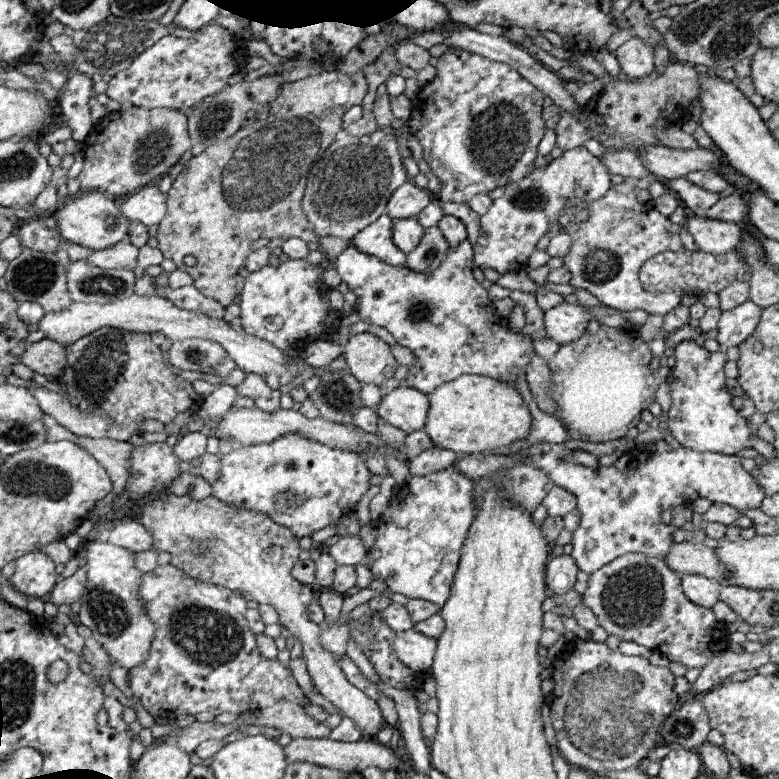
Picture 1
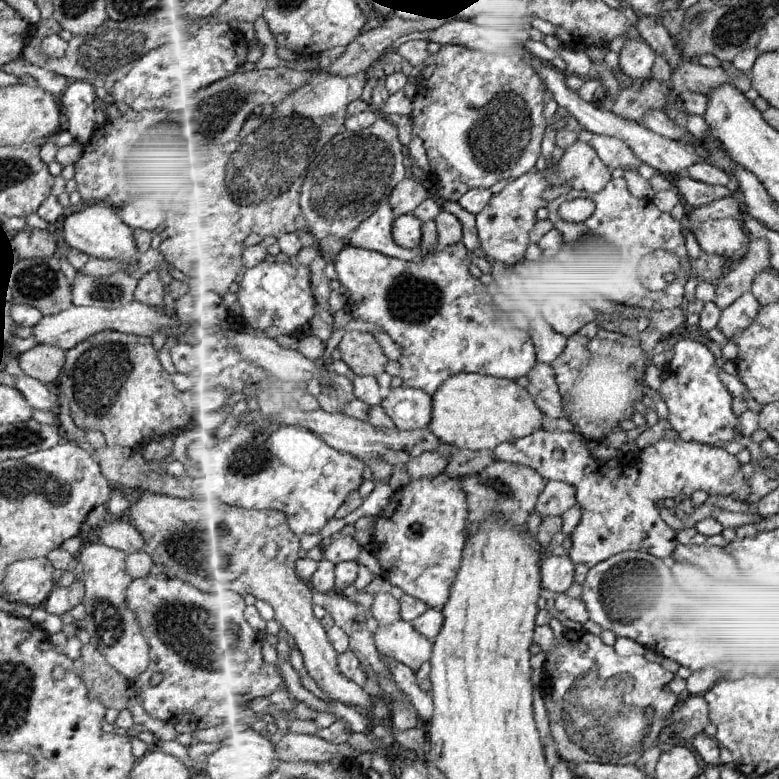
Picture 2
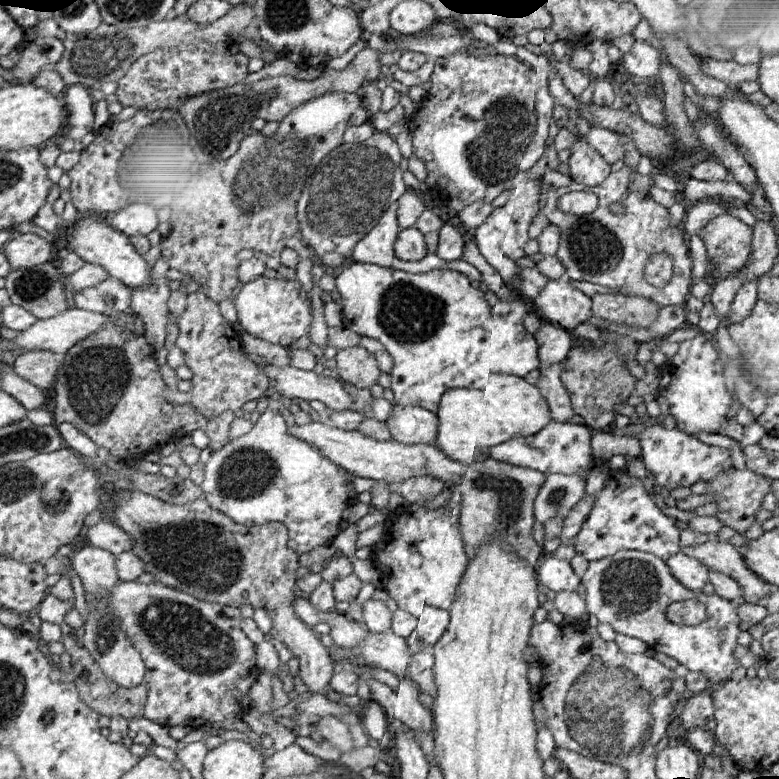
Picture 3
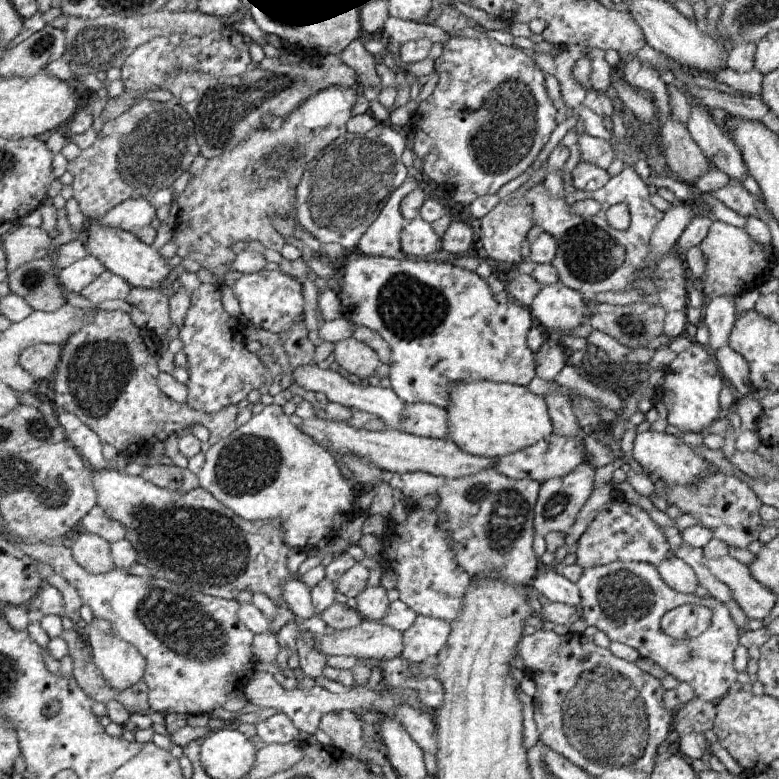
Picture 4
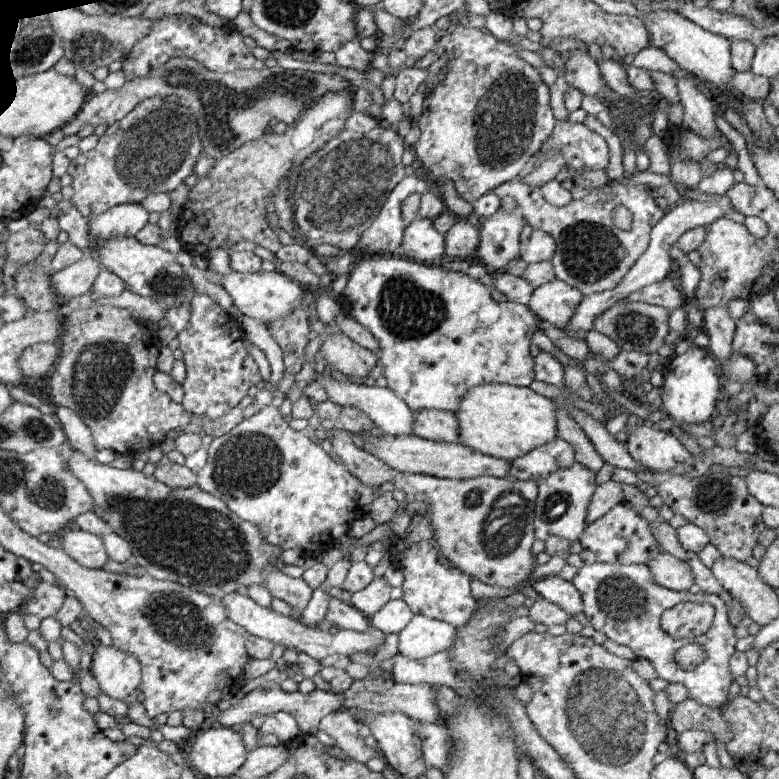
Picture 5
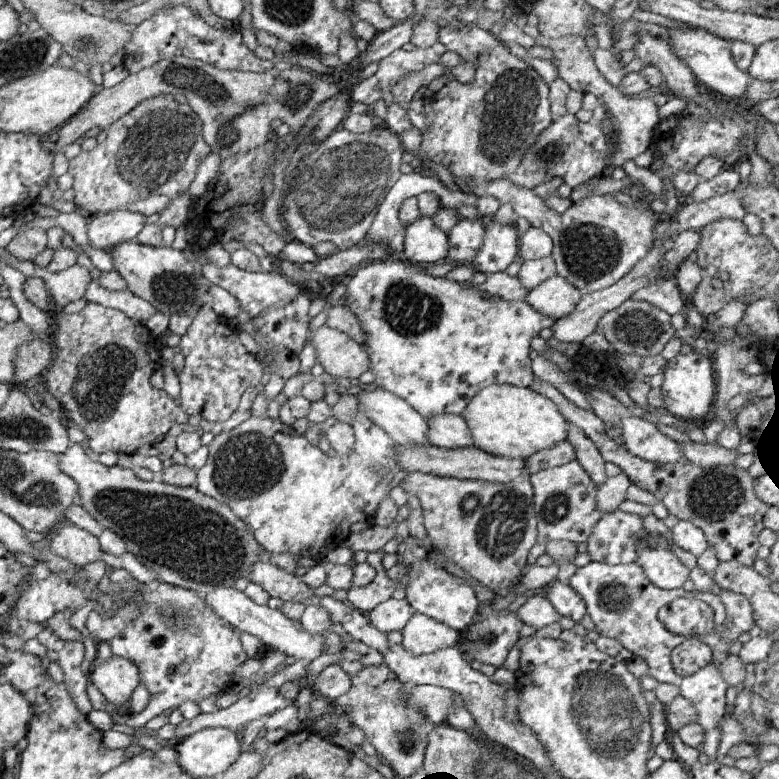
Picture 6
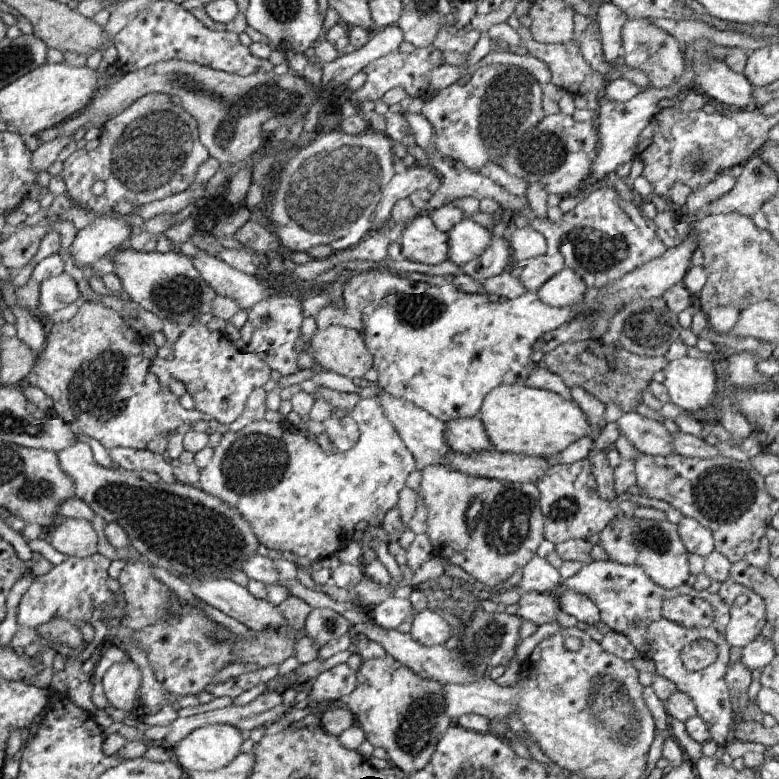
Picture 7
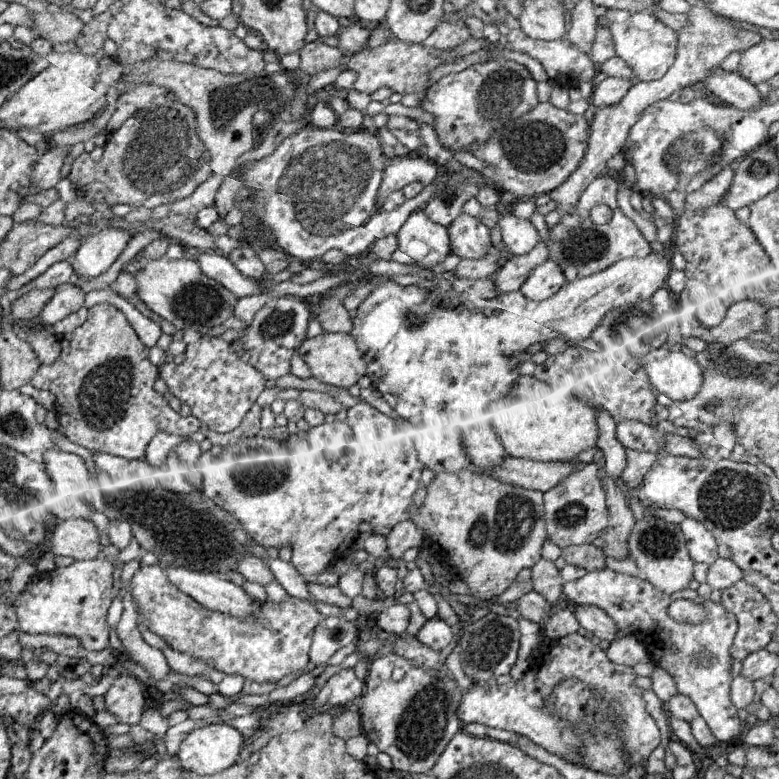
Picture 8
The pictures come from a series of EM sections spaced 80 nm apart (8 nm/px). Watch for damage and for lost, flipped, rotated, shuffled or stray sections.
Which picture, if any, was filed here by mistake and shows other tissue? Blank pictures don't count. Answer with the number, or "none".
none

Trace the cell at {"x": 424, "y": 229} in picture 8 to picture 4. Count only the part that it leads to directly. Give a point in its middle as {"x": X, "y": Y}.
{"x": 419, "y": 241}

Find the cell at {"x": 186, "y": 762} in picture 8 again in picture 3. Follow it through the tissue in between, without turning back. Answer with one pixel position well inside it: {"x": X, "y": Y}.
{"x": 233, "y": 770}

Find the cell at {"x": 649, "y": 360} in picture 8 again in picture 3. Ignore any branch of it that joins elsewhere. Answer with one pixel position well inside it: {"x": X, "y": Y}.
{"x": 693, "y": 384}

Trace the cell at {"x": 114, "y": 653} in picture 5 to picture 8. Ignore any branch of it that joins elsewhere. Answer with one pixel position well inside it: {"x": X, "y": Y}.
{"x": 125, "y": 699}

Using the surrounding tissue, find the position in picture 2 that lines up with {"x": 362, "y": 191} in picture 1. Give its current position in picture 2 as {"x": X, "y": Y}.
{"x": 361, "y": 186}

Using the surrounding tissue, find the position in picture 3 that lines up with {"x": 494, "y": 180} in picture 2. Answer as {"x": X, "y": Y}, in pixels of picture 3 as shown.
{"x": 493, "y": 194}

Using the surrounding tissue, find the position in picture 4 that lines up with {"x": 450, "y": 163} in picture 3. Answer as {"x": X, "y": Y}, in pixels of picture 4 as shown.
{"x": 452, "y": 154}

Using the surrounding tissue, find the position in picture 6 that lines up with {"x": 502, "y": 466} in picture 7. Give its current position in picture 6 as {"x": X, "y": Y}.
{"x": 495, "y": 468}

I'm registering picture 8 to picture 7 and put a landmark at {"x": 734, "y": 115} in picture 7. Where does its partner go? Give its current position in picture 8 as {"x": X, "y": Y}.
{"x": 728, "y": 110}

